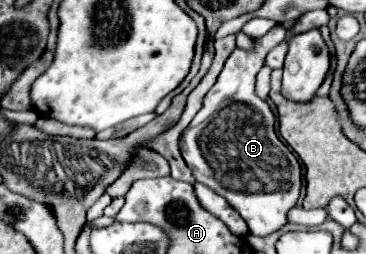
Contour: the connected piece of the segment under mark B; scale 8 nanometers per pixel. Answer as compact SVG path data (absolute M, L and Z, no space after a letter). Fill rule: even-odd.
M278 24L274 26L266 36L256 38L256 48L254 50L242 50L236 48L230 58L224 64L224 70L220 72L216 84L208 90L204 96L204 104L200 112L194 116L190 126L182 132L180 136L180 152L186 164L190 166L196 182L206 184L212 188L216 194L226 198L226 202L244 218L244 222L250 228L252 236L268 236L276 230L280 230L284 224L288 224L288 212L296 206L300 198L300 188L302 188L302 168L294 152L278 138L276 134L276 118L268 106L268 102L260 100L254 92L254 78L258 70L264 66L266 54L278 46L286 38L286 30ZM232 104L244 104L236 108L254 108L254 110L226 110L234 108Z

